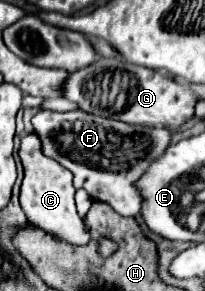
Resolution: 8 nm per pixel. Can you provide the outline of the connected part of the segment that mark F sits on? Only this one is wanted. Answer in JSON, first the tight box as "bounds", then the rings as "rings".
{"bounds":[32,110,170,216],"rings":[[[82,110],[38,112],[32,118],[32,126],[42,140],[42,152],[74,174],[74,188],[84,188],[92,200],[106,202],[120,216],[138,216],[142,206],[140,192],[130,190],[136,190],[134,182],[170,144],[170,130],[166,128],[130,126]]]}

